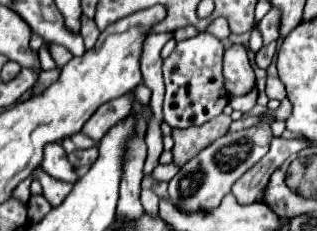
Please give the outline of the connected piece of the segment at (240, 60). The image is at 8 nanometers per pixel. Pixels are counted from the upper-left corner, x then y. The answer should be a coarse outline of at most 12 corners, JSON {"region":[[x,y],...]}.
{"region":[[245,45],[223,57],[225,91],[243,95],[255,85]]}

